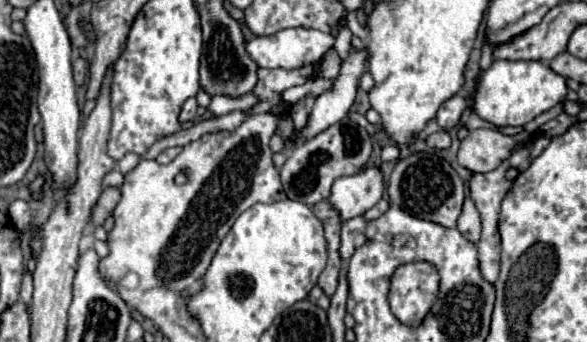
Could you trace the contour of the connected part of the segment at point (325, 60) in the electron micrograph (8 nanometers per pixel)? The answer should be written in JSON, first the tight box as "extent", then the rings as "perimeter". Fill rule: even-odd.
{"extent":[318,48,340,78],"perimeter":[[[334,48],[328,50],[328,52],[322,56],[322,60],[318,62],[318,72],[320,72],[320,76],[324,76],[324,78],[332,78],[332,76],[336,76],[336,74],[340,72],[340,58],[338,58],[338,54],[336,54]]]}

